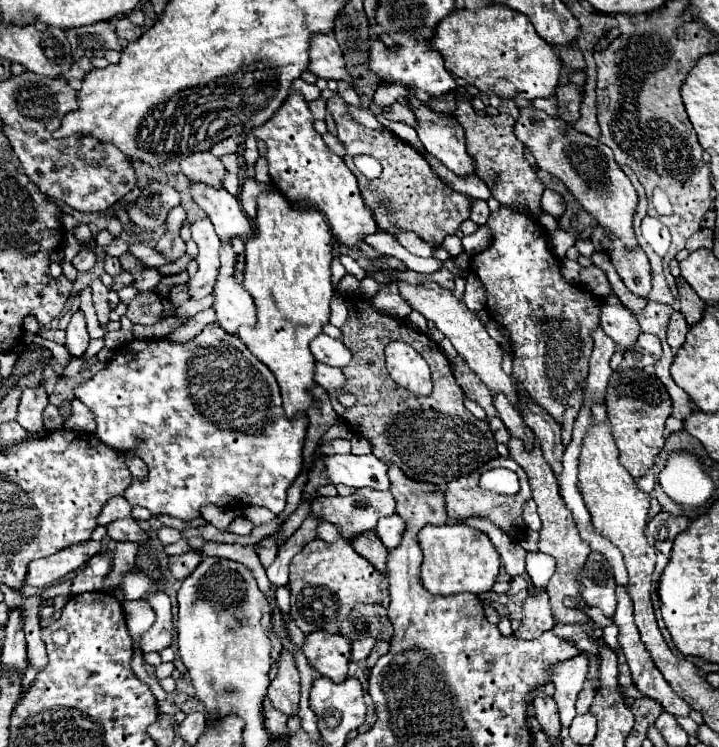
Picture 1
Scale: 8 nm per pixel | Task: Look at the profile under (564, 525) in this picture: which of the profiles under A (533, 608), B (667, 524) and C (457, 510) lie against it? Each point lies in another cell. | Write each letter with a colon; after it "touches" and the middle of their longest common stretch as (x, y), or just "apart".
A: touches (549, 605)
B: apart
C: touches (525, 473)

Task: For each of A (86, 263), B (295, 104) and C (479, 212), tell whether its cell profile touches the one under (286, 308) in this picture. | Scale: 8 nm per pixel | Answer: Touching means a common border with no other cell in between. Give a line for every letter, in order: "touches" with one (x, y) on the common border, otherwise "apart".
A: apart
B: touches (324, 218)
C: apart

